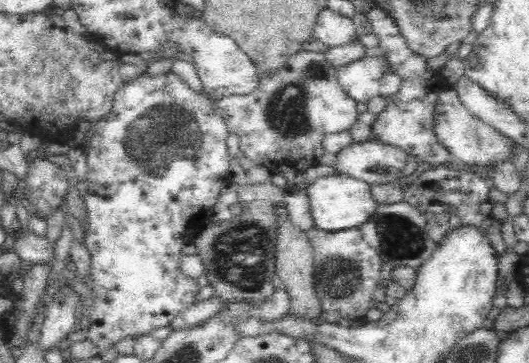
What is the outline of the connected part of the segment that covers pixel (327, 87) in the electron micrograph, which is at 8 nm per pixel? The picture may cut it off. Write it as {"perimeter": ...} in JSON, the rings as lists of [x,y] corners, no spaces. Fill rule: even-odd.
{"perimeter":[[[303,50],[289,56],[285,66],[282,66],[276,70],[263,72],[259,80],[259,86],[257,86],[257,88],[252,90],[249,94],[217,97],[212,100],[214,111],[225,119],[229,132],[235,132],[235,134],[239,136],[239,148],[241,150],[240,154],[242,156],[246,156],[251,161],[252,165],[263,165],[273,174],[284,176],[288,184],[287,190],[307,188],[308,185],[307,182],[305,182],[305,171],[310,166],[315,166],[318,164],[319,155],[324,151],[321,146],[323,138],[325,138],[325,135],[329,133],[339,133],[345,130],[349,131],[353,124],[357,124],[357,120],[359,120],[357,103],[358,102],[356,100],[349,98],[347,93],[342,89],[342,86],[339,84],[336,77],[336,69],[330,66],[330,63],[325,60],[324,53],[307,52]]]}

